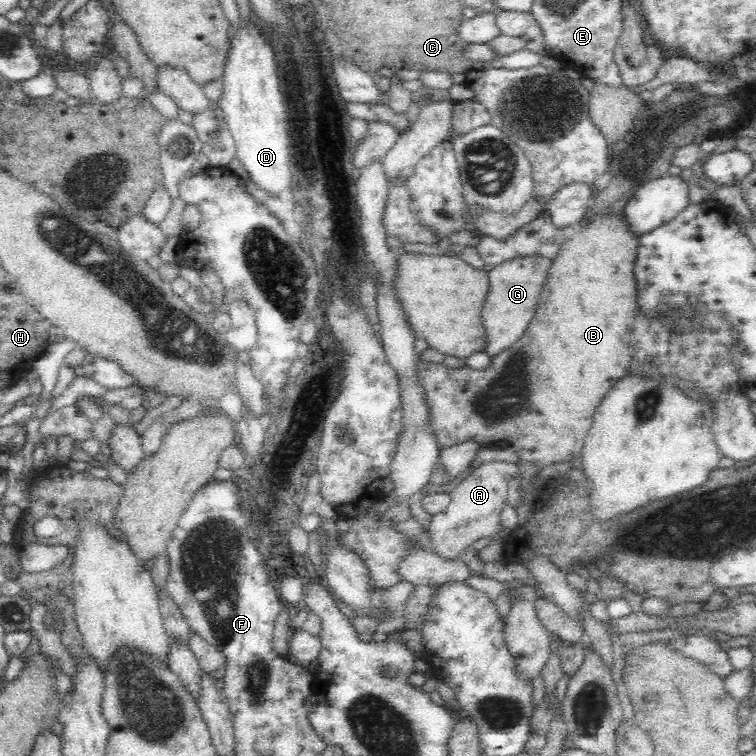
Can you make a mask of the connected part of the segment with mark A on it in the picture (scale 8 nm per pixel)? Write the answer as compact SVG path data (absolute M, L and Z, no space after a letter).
M504 460L482 462L470 474L466 474L464 480L448 492L451 495L451 503L446 510L431 515L428 526L431 550L442 557L456 559L462 550L480 538L498 538L499 541L506 542L511 533L500 523L500 516L508 502L506 496L509 483L512 478L518 476L517 463Z

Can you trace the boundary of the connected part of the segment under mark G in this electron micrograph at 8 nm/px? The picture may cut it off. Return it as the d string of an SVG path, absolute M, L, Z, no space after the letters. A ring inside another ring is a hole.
M531 254L501 262L487 272L491 290L482 308L483 324L489 341L484 350L486 355L493 358L501 354L504 349L513 346L524 336L537 312L537 305L550 265L550 258Z

